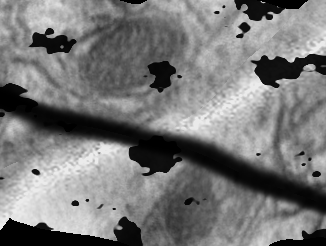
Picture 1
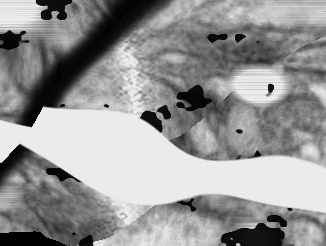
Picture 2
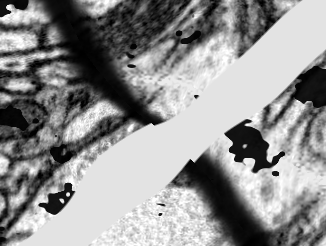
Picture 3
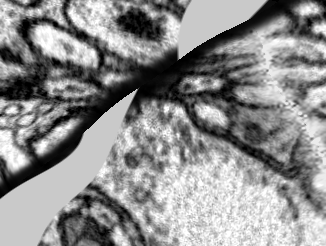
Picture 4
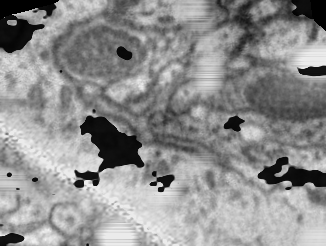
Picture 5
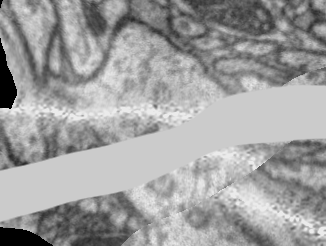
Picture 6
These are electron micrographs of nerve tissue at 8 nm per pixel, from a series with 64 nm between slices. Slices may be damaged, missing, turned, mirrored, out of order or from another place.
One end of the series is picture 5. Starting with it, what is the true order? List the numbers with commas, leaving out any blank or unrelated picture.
5, 1, 2, 3, 6, 4

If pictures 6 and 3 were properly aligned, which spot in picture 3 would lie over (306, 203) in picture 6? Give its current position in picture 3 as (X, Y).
(76, 96)

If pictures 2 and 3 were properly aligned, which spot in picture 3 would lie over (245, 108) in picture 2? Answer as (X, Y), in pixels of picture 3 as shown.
(54, 104)

